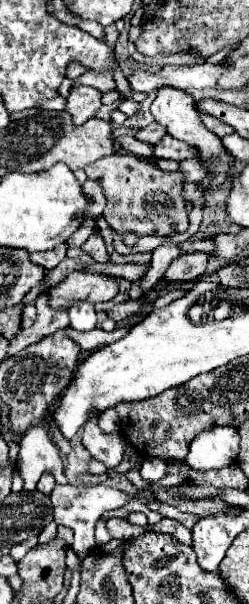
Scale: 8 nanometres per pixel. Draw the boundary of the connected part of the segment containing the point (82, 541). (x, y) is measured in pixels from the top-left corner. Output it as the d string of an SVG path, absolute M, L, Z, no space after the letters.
M56 484L56 488L52 490L50 494L50 500L52 500L52 506L54 506L54 520L56 524L62 524L62 526L68 526L74 530L74 544L72 544L72 550L74 554L82 560L84 556L88 556L88 552L96 546L94 542L94 524L100 520L100 516L104 512L110 512L110 510L116 510L116 508L122 508L124 504L128 502L140 502L140 504L154 504L156 498L154 498L154 490L156 486L152 484L150 488L144 488L140 490L138 494L130 496L128 492L122 492L118 488L110 488L110 486L104 486L104 484L98 484L98 486L86 486L86 484Z

